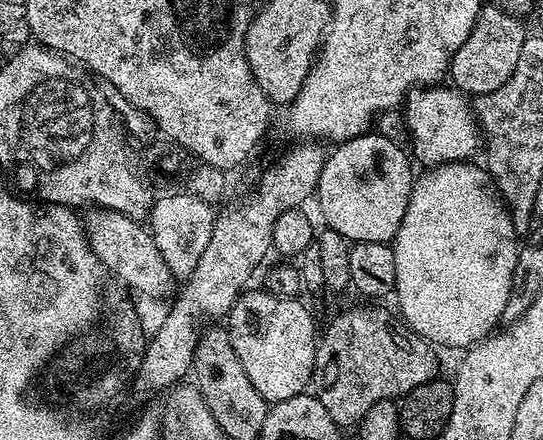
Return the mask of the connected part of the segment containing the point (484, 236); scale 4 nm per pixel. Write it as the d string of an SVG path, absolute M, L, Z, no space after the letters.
M447 162L444 165L431 167L424 176L419 175L414 182L412 196L409 197L408 208L405 209L404 219L402 219L400 228L392 243L394 255L396 256L396 284L394 285L394 298L398 300L398 306L403 318L406 320L405 325L418 337L425 339L431 345L446 346L448 348L460 348L466 350L472 346L478 345L479 342L485 341L501 323L504 306L510 294L510 286L513 278L514 268L516 266L520 242L515 232L514 222L511 219L510 211L502 201L502 195L499 193L494 179L488 170L476 163L464 162Z

